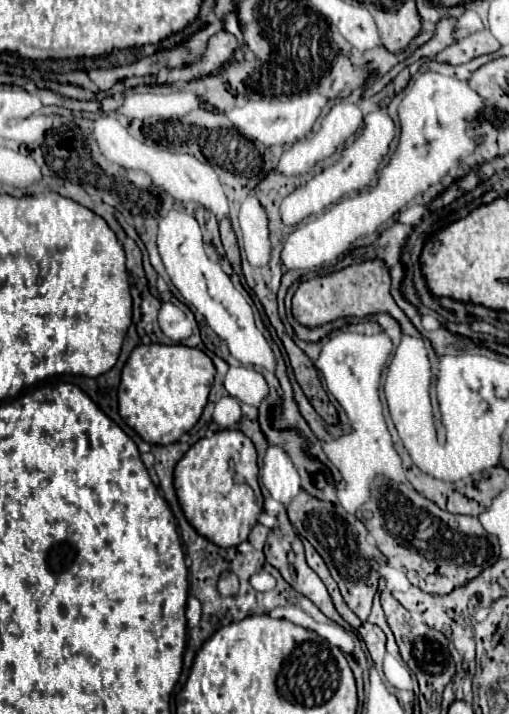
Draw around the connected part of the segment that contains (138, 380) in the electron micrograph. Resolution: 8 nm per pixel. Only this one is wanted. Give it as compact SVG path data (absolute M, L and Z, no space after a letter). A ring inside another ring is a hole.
M139 345L129 355L119 383L119 415L147 443L169 445L201 417L215 377L213 361L187 345Z

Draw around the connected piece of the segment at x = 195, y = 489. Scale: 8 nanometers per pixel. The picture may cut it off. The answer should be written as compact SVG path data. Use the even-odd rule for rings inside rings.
M231 429L199 439L175 467L175 489L187 521L199 535L223 549L243 543L263 511L253 441L245 433Z

